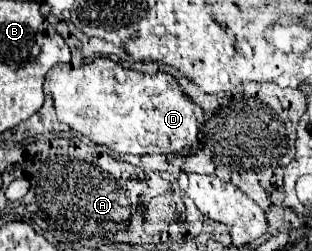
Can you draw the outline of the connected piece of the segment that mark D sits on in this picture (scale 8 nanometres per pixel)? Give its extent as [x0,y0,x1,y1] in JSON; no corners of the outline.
[49,58,203,154]

